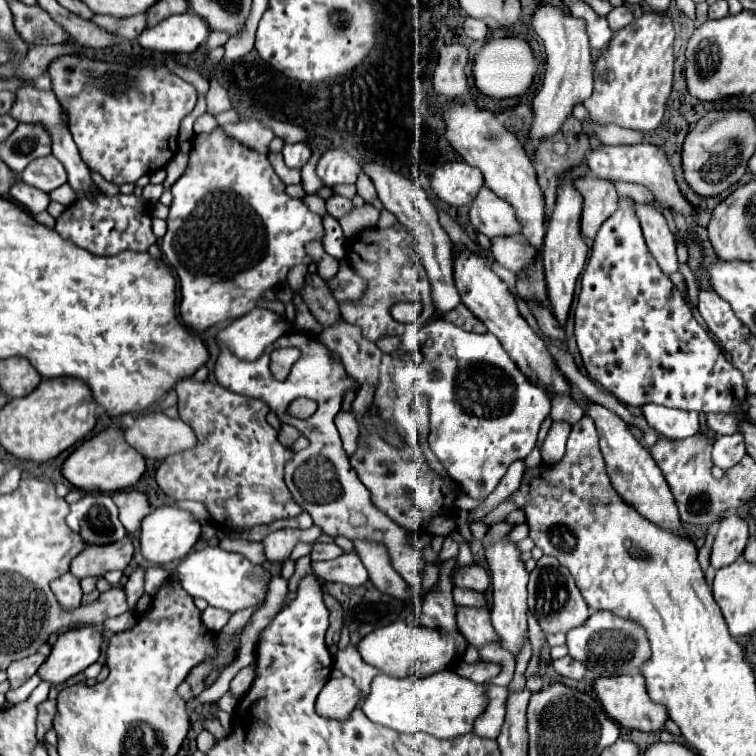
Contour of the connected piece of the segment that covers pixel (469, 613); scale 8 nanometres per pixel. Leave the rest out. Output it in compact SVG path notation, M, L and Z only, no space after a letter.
M456 604L456 624L458 630L476 648L484 646L486 642L498 642L494 628L490 624L490 612L486 608L466 608Z

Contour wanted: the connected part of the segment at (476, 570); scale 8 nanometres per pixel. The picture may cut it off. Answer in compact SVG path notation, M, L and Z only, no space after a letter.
M472 562L468 566L460 566L454 572L454 584L484 592L488 588L488 570L476 562Z

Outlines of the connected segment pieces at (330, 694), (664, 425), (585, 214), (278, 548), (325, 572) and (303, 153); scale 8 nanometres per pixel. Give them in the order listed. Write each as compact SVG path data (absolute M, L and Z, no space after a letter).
M330 678L316 700L318 714L326 718L348 718L348 714L362 700L362 692L350 678Z
M646 404L646 406L642 406L642 412L646 416L646 422L656 432L660 432L672 440L694 436L700 430L696 412L666 408L666 406L658 406L658 404Z
M584 176L576 182L576 188L584 196L582 206L582 234L586 238L594 238L600 226L616 212L618 208L618 194L612 182L596 178L596 176Z
M310 526L306 530L298 530L298 528L282 528L276 530L272 534L268 534L262 544L264 544L264 554L268 558L268 562L276 562L276 560L286 560L292 552L292 548L298 542L316 542L324 536L322 530L318 530L318 526Z
M354 552L342 554L326 562L312 562L312 570L316 576L328 582L340 582L348 586L362 586L368 580L368 570Z
M296 142L296 144L284 144L284 162L288 168L304 168L312 156L312 150L308 144L304 142Z

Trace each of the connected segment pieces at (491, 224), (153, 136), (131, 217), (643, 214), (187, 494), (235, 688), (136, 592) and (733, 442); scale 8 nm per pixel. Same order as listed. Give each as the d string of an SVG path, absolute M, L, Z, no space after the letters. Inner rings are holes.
M484 188L474 198L474 202L470 206L470 222L478 232L486 234L488 238L520 232L518 220L514 216L514 210L510 208L510 204L502 202L488 188Z
M60 56L50 62L48 72L52 92L68 114L68 126L82 160L100 172L112 184L136 182L146 172L152 174L164 168L178 152L178 128L184 116L196 106L196 88L170 72L166 66L126 66L120 62L104 62L82 56ZM84 92L84 98L74 98Z
M138 194L80 198L70 204L56 220L56 232L62 238L98 256L116 256L124 250L146 252L156 242L156 236L150 232L150 226L152 218L148 214L146 200Z
M636 204L636 214L644 230L646 246L650 254L656 258L660 270L668 276L678 272L676 244L666 218L658 210L654 210L654 206L646 206L646 204Z
M182 378L174 386L174 390L178 394L180 418L192 426L198 444L188 452L166 458L156 470L156 482L166 496L174 500L204 502L208 512L220 526L254 526L270 522L274 518L298 516L302 512L302 508L292 500L292 494L284 482L284 468L286 462L294 456L294 452L280 444L278 430L274 430L266 420L270 408L262 400L234 394L212 380L198 382L194 378ZM266 498L270 498L274 506L266 504Z
M242 668L242 670L234 676L234 680L230 682L230 694L232 694L236 700L240 700L240 698L250 690L252 682L254 682L254 672L252 672L250 668Z
M138 566L138 568L128 576L128 582L126 582L124 590L126 590L126 594L128 594L130 610L134 610L138 598L144 594L144 568Z
M736 432L730 436L718 436L718 440L712 448L712 462L714 462L714 466L728 470L734 464L738 464L744 454L746 454L746 448L744 448L742 434Z

